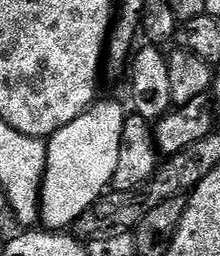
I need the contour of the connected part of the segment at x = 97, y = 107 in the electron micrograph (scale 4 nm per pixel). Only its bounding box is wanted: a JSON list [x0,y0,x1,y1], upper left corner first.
[39,100,126,230]

